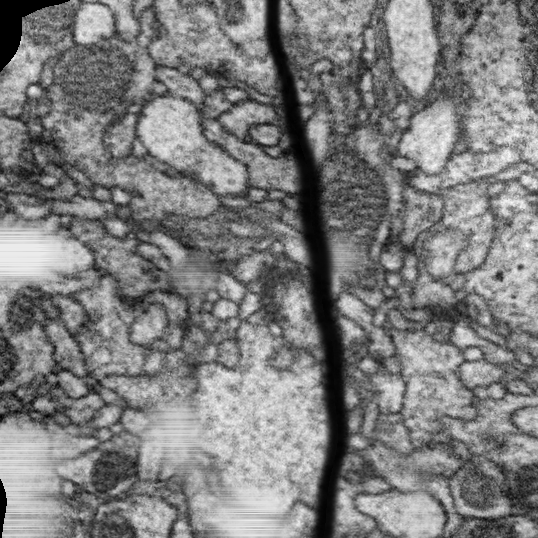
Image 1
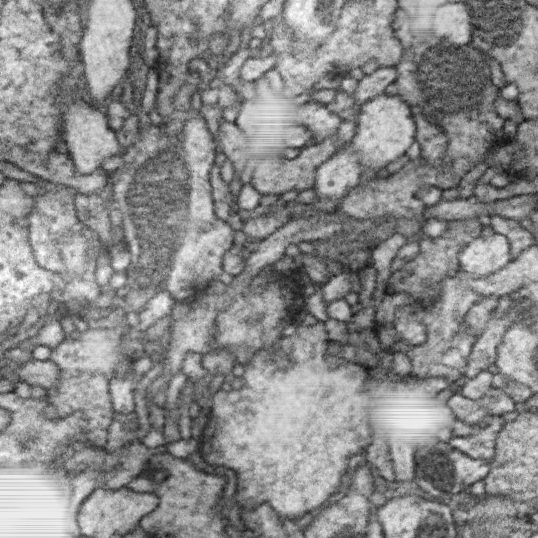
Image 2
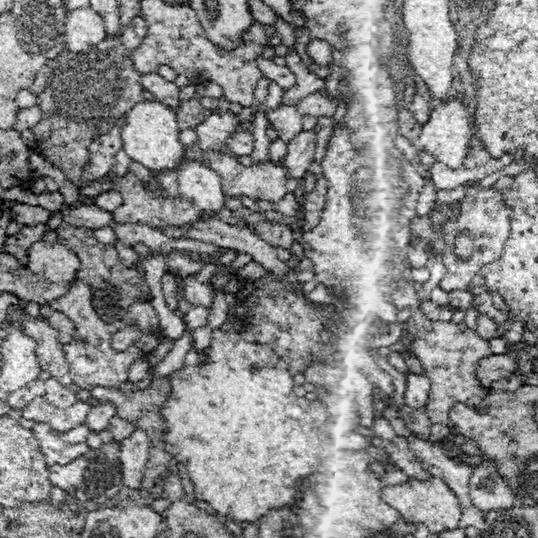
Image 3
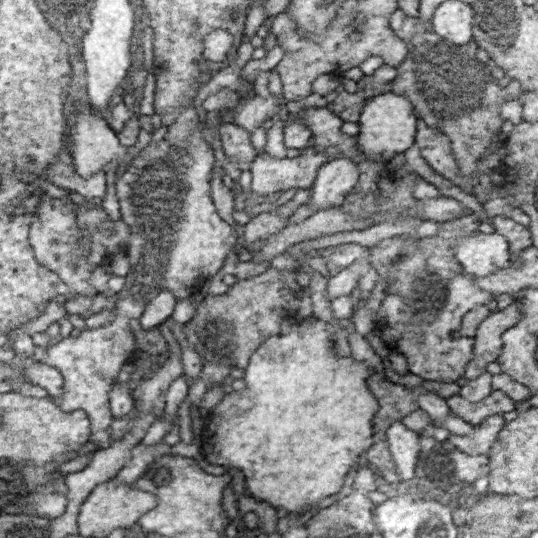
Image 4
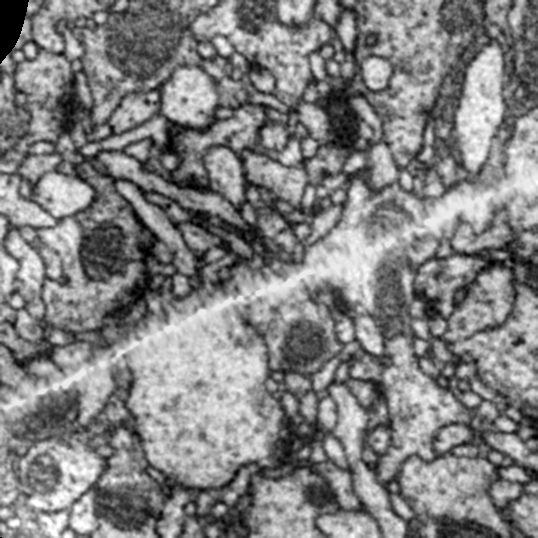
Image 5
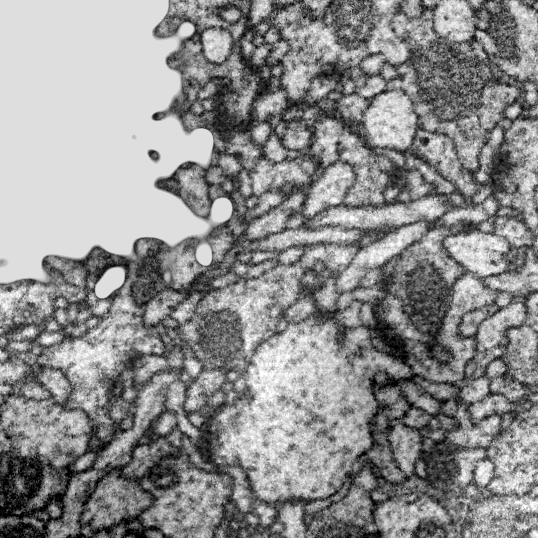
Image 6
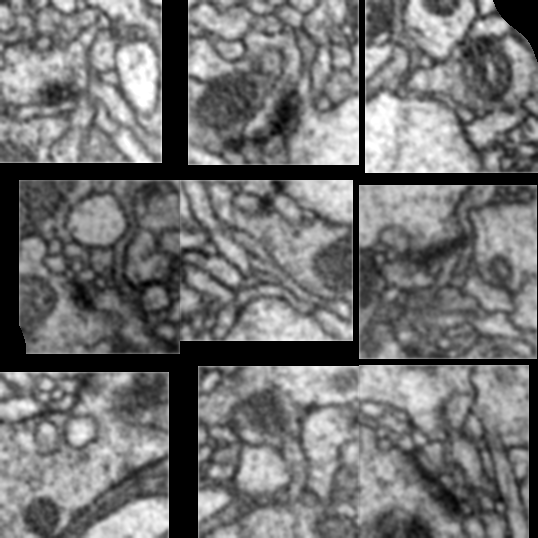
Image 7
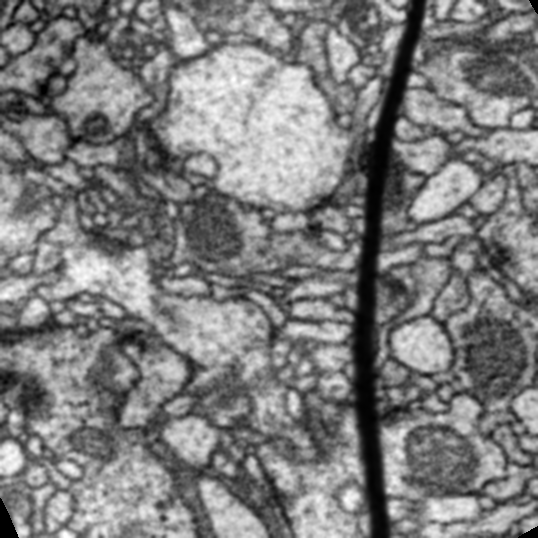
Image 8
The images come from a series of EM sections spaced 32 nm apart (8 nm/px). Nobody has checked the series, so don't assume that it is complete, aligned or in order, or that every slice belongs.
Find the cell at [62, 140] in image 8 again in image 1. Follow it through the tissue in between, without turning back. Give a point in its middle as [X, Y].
[416, 516]

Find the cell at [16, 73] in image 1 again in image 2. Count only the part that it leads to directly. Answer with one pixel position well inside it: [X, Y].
[517, 36]

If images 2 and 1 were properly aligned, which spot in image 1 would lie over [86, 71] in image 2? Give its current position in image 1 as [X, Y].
[432, 72]

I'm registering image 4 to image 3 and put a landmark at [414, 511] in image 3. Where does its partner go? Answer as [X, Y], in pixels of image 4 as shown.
[124, 518]

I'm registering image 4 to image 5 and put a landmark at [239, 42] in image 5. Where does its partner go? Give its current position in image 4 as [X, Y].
[357, 55]

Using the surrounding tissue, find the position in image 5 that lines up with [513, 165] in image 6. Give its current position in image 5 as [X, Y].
[58, 101]

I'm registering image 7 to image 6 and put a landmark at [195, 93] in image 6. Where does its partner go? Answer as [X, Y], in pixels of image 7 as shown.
[133, 426]

